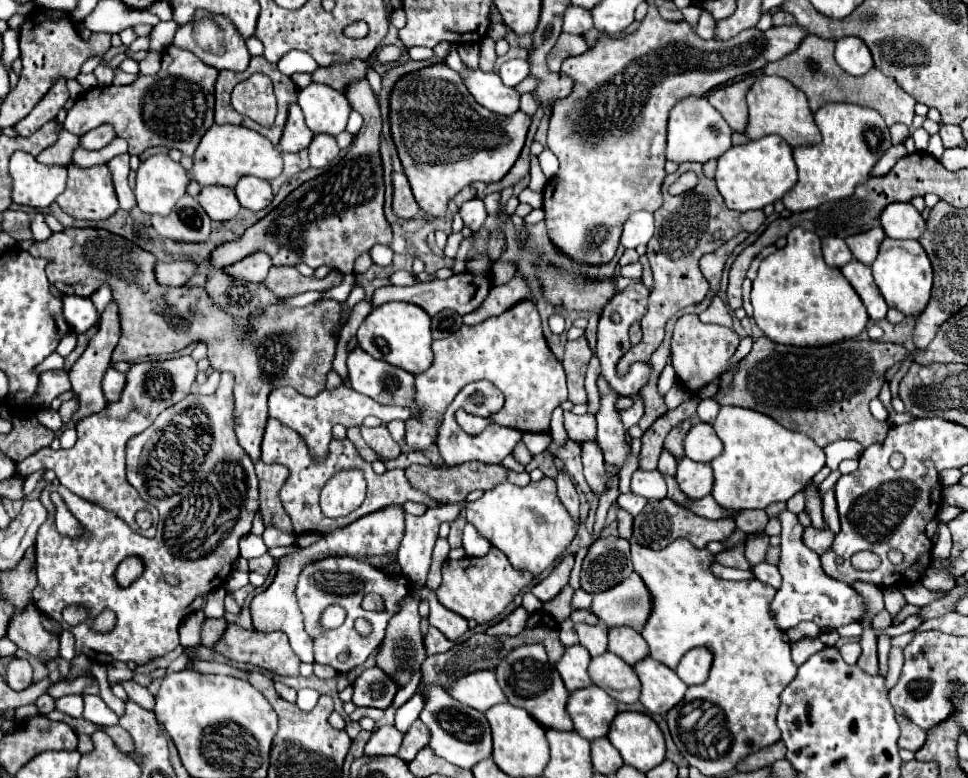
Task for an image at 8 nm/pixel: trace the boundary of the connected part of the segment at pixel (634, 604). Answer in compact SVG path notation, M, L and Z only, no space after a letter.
M632 573L630 579L612 587L612 591L596 593L590 611L608 629L630 627L640 633L644 619L648 619L648 591L642 579Z

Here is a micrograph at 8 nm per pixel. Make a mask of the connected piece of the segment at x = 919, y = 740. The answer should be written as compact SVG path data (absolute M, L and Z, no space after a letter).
M898 715L896 721L898 721L898 725L900 725L898 747L900 747L900 749L918 751L918 749L924 745L924 741L926 741L926 733L924 733L920 727L916 727L910 719L902 717L902 715Z

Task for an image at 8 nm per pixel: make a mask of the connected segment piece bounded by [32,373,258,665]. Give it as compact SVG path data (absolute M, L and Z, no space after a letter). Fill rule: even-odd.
M222 373L222 379L220 379L220 385L218 385L216 393L212 393L212 395L188 395L188 397L184 397L180 403L176 403L176 405L168 407L166 411L162 411L162 413L156 417L156 421L154 421L146 431L142 431L140 435L134 435L134 437L126 443L126 479L128 479L128 483L140 493L140 497L142 497L144 501L148 501L150 505L154 505L154 507L160 511L160 523L158 523L158 533L156 533L156 537L148 539L148 537L142 537L142 535L138 535L138 533L124 533L124 529L126 529L124 523L122 523L122 529L118 529L118 523L114 525L114 529L108 529L108 523L106 523L106 531L104 531L104 509L102 509L102 507L96 507L94 503L88 503L88 501L80 499L78 495L74 495L72 491L68 491L68 489L62 487L62 485L56 485L56 487L54 487L54 489L60 493L60 497L64 499L64 503L66 503L66 507L70 509L70 513L84 525L84 529L88 531L88 535L82 537L82 539L60 537L60 533L58 533L58 529L56 529L56 523L54 523L56 507L48 513L48 519L46 519L46 523L38 529L38 537L36 537L36 575L38 575L38 585L36 585L34 593L32 593L32 599L34 599L36 607L42 609L44 615L48 615L48 617L52 617L54 621L58 621L64 629L70 629L70 633L76 637L76 651L78 651L78 653L96 655L94 661L100 661L100 663L104 663L104 657L108 657L108 659L116 659L116 661L126 661L126 663L128 663L128 661L134 661L134 663L138 663L138 665L144 665L144 663L148 663L148 661L154 659L154 657L160 657L160 655L166 655L166 653L174 651L174 649L180 645L178 627L180 627L182 619L184 619L186 615L190 615L190 613L202 609L204 597L206 597L210 591L214 591L214 589L218 589L220 585L224 585L226 577L230 575L230 571L232 571L232 567L234 567L234 561L236 561L238 555L240 555L240 551L238 551L238 541L240 541L244 535L250 533L250 529L252 529L252 519L254 519L254 515L256 515L256 511L258 511L258 479L256 479L256 473L254 473L254 463L248 459L248 455L246 455L244 449L238 445L236 435L234 435L234 399L232 399L232 389L234 389L234 375L232 375L232 373ZM130 555L138 555L138 557L144 559L144 573L142 573L140 579L136 579L130 587L120 587L120 585L116 583L114 573L116 573L116 567L120 565L120 561L126 559L126 557L130 557ZM166 575L176 575L180 583L178 583L178 585L166 583L166 579L164 579ZM72 603L74 603L74 605L84 605L84 607L90 611L88 621L80 623L78 627L70 627L70 625L62 619L62 609L64 609L66 605L72 605ZM104 609L110 609L110 611L116 613L116 625L114 625L114 629L108 631L108 633L96 633L96 631L92 629L92 625L94 625L94 619L96 619Z

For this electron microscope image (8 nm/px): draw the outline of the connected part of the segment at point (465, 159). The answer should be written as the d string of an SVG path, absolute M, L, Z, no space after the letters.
M436 63L418 69L416 73L402 75L390 93L388 117L390 117L390 135L398 149L398 157L410 181L416 203L430 217L444 217L448 211L448 201L464 187L480 181L482 183L500 181L516 163L530 127L530 117L522 111L510 117L502 117L478 105L472 93L468 91L464 79L456 71L452 71L446 63Z

